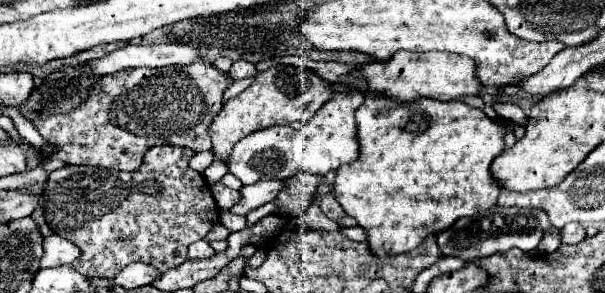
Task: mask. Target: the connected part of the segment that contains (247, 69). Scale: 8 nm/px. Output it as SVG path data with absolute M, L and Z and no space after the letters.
M245 60L233 62L233 66L231 66L231 70L229 70L229 76L231 76L233 80L239 80L239 78L251 78L251 76L255 76L255 74L257 74L255 66L253 66L251 62L245 62Z

